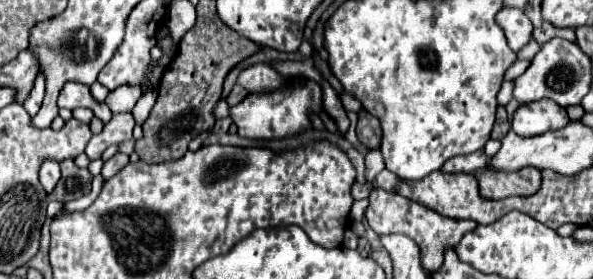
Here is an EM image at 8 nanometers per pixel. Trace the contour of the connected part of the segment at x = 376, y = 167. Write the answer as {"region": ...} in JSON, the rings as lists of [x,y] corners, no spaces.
{"region":[[[373,149],[365,155],[365,165],[367,165],[367,179],[373,179],[375,175],[380,173],[385,167],[385,161],[381,159],[381,151],[379,149]]]}

